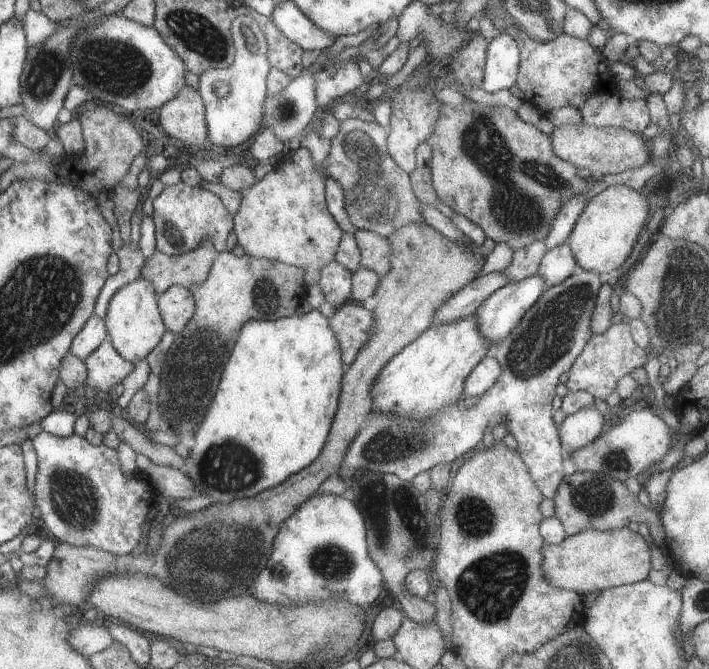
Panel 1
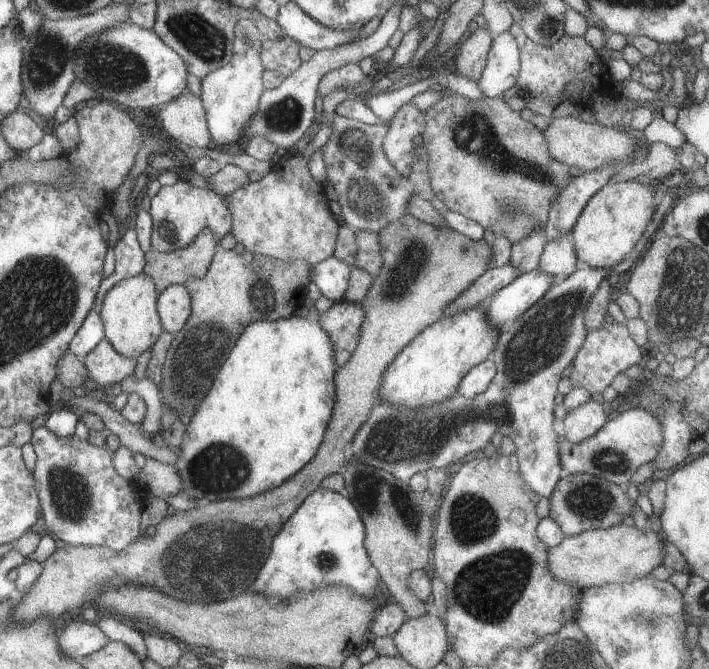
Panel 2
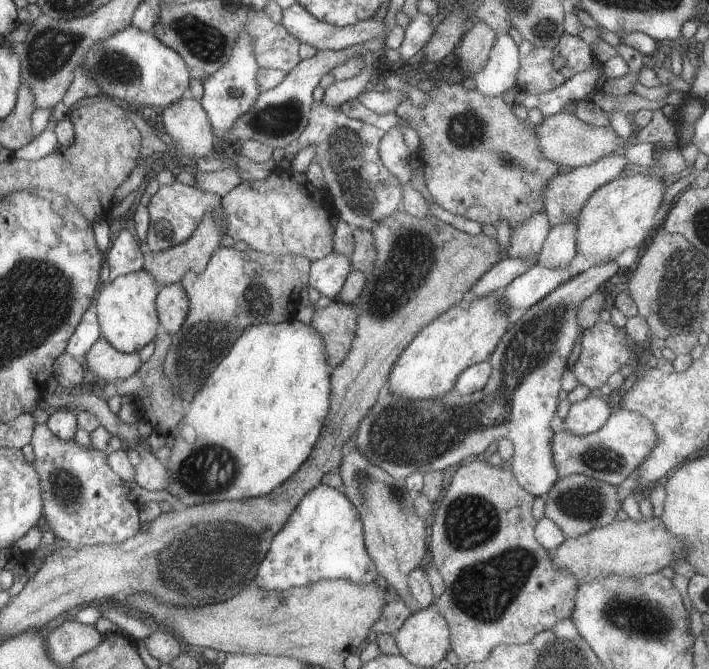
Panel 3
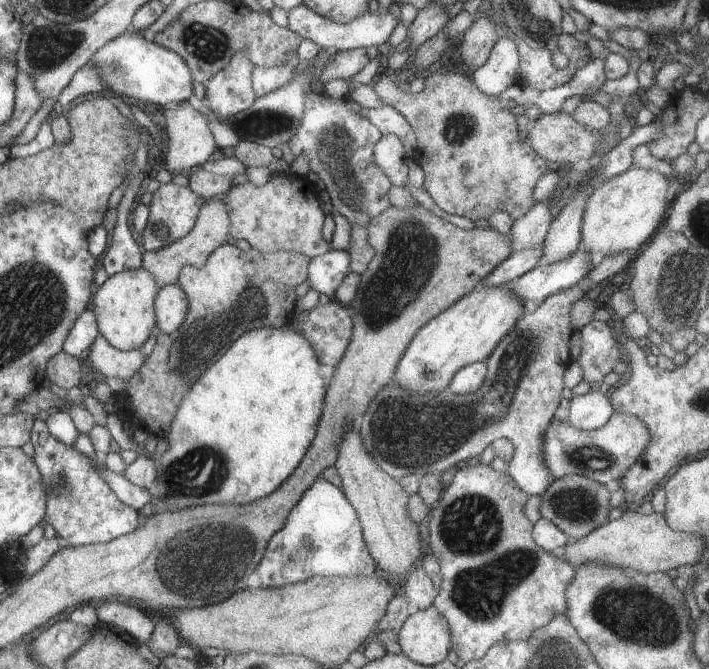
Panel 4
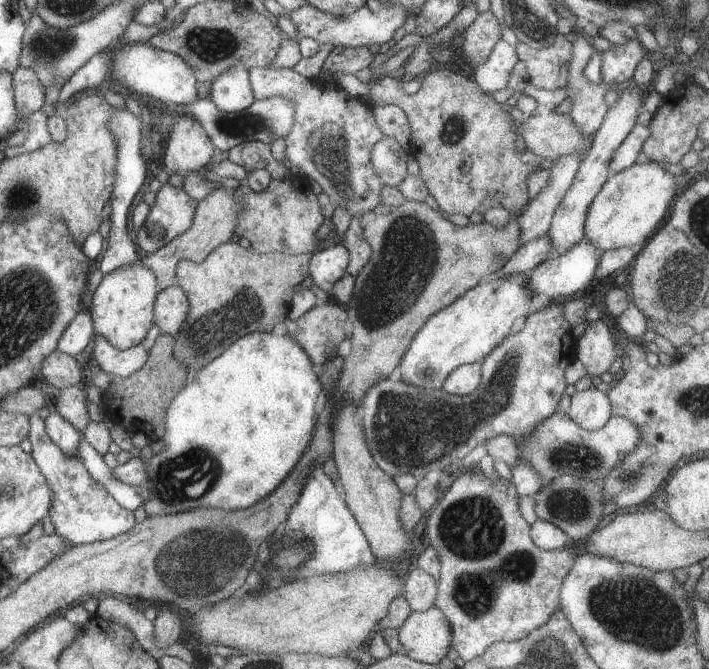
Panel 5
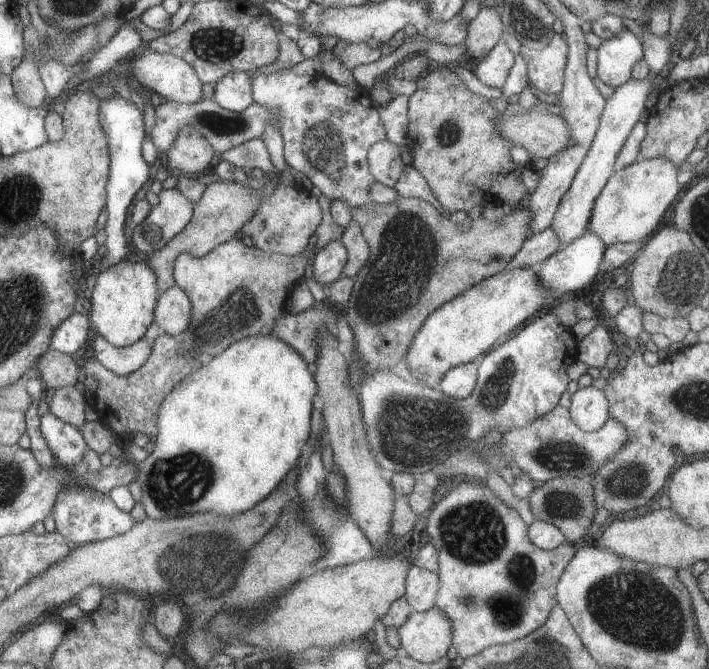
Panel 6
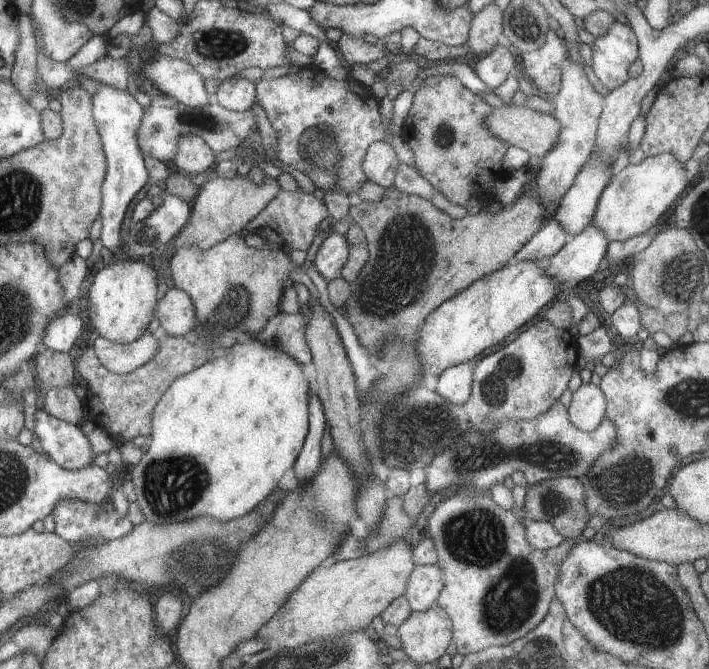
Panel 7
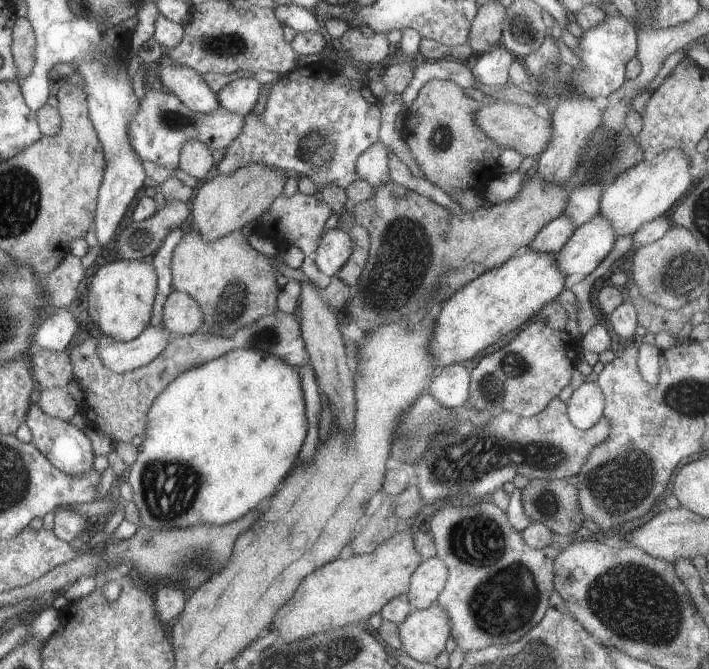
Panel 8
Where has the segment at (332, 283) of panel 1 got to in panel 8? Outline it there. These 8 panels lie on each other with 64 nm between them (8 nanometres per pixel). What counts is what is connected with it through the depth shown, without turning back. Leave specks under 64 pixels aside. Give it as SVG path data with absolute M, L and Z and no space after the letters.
M336 228L326 230L325 235L322 236L322 242L318 246L317 255L312 258L320 272L334 277L349 262L353 251L354 240L350 238L350 233Z

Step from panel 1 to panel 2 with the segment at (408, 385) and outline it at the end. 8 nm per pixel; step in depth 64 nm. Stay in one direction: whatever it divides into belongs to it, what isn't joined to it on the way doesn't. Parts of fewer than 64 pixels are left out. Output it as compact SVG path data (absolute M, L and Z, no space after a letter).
M483 307L456 312L448 318L440 317L425 328L386 368L382 378L379 402L418 410L422 406L442 404L458 394L462 378L477 364L484 362L497 346L501 331L490 322Z

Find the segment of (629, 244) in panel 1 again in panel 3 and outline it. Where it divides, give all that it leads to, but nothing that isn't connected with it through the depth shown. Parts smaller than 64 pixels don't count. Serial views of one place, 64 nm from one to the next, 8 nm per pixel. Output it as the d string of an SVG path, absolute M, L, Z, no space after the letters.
M646 174L616 177L601 186L588 198L576 221L577 253L592 265L614 262L626 248L636 248L644 242L654 226L656 212L664 200L664 184Z

